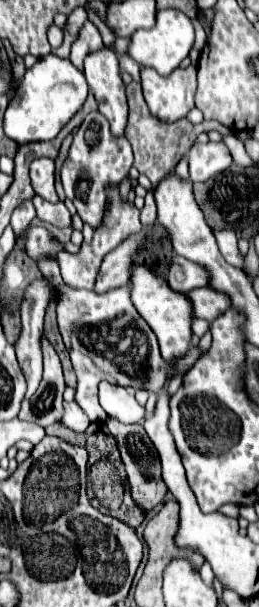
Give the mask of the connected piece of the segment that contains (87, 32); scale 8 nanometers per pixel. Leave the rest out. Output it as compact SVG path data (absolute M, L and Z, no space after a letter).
M88 20L82 30L80 30L80 36L78 40L72 44L72 52L70 52L70 60L72 64L76 64L76 68L82 70L82 60L86 54L94 52L94 50L100 50L102 48L102 36L98 32L98 28Z

